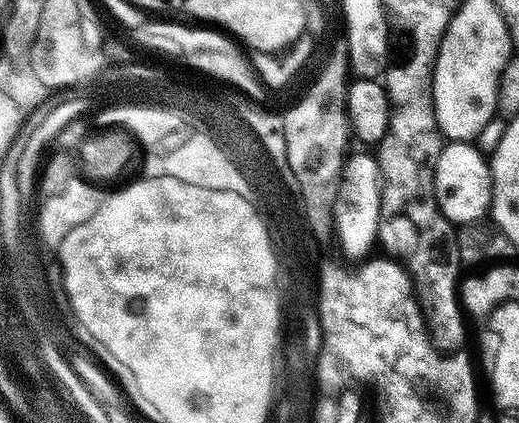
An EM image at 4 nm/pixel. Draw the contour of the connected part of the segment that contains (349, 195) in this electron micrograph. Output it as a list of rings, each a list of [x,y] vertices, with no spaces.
[[[360,151],[364,153],[356,153],[347,158],[344,162],[344,169],[340,173],[340,186],[338,187],[338,195],[335,197],[335,207],[332,208],[333,228],[335,237],[340,245],[340,250],[345,258],[353,257],[356,263],[363,262],[371,253],[369,253],[372,245],[377,244],[378,234],[380,231],[380,168],[376,162],[375,156],[368,151]]]

